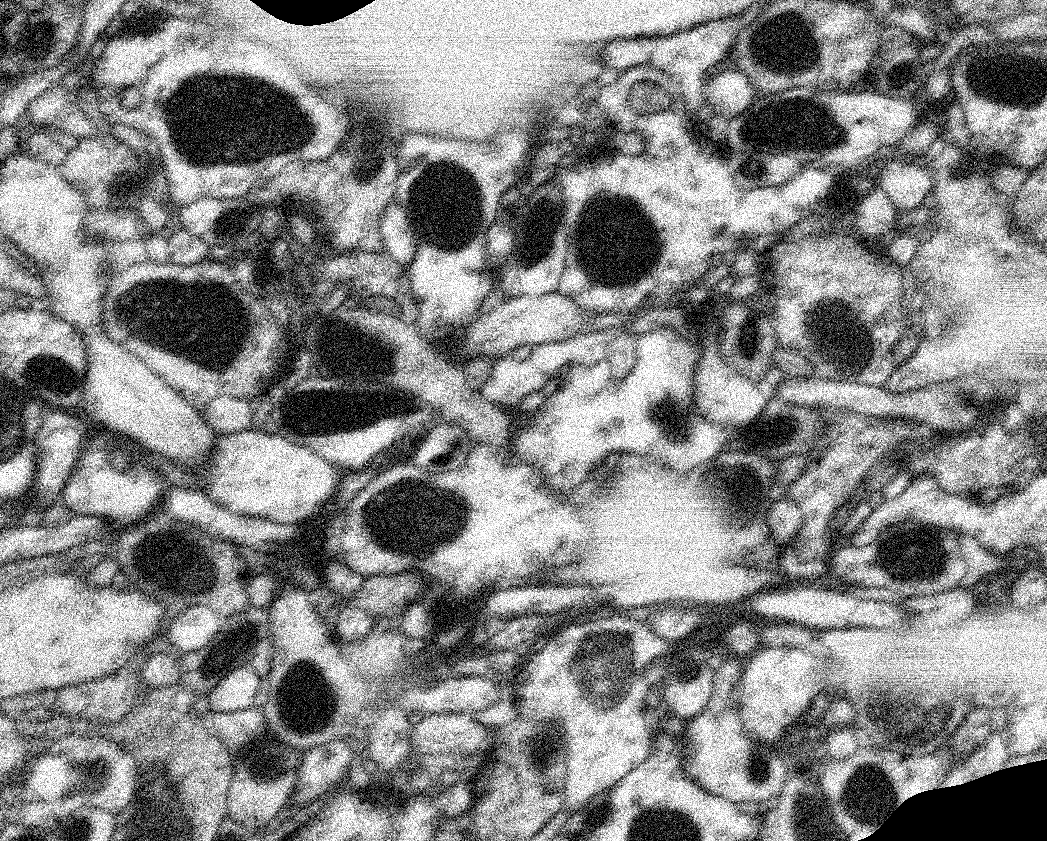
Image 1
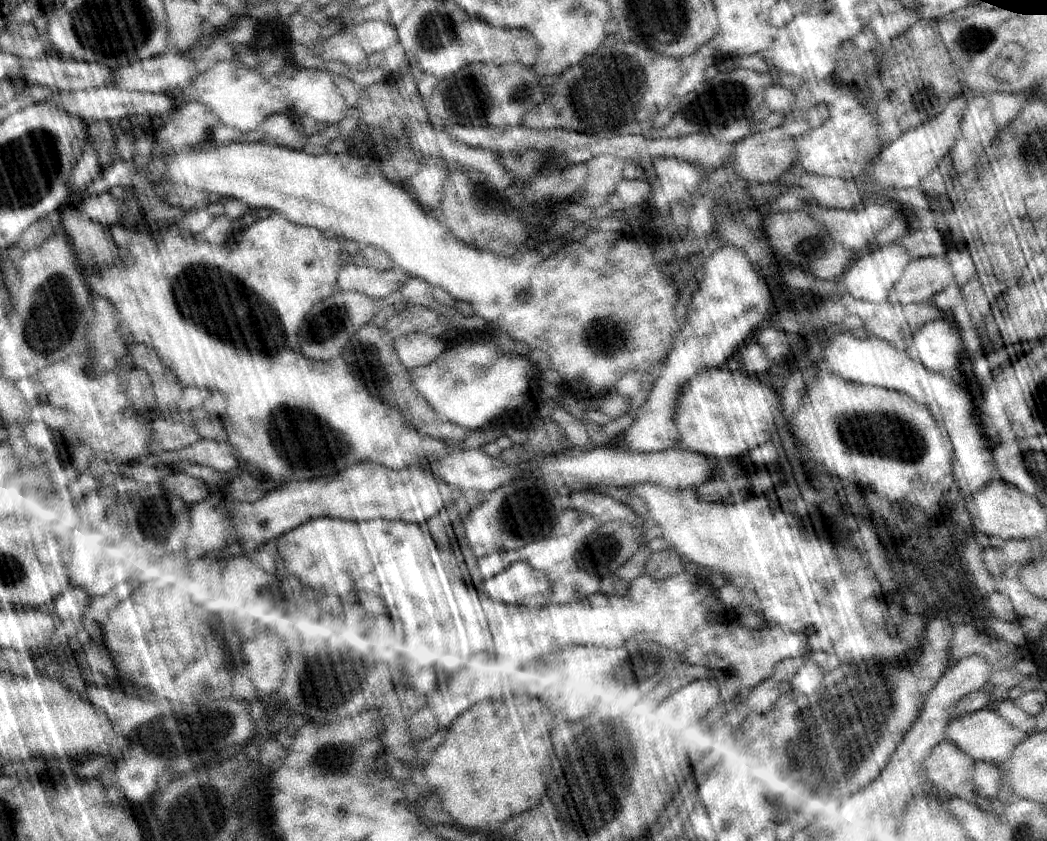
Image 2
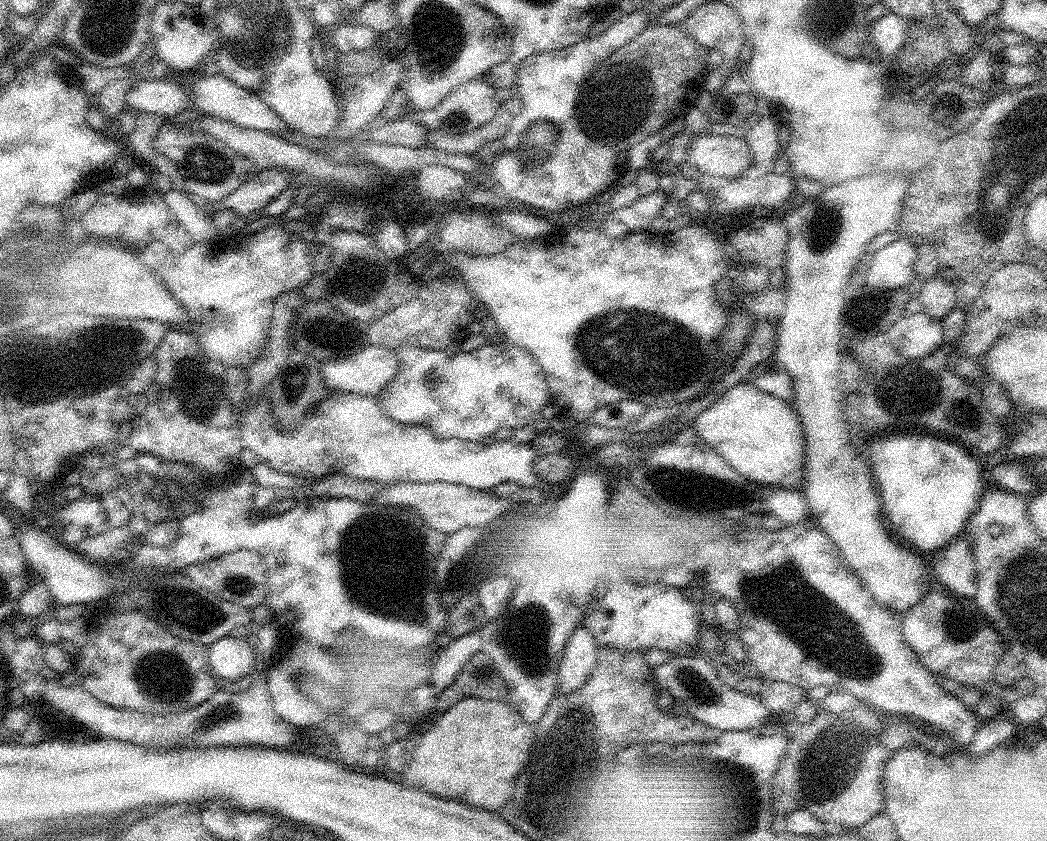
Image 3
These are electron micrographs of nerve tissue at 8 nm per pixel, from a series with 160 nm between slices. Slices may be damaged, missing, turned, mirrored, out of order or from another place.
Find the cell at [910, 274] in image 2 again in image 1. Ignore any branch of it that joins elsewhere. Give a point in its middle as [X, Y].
[159, 670]

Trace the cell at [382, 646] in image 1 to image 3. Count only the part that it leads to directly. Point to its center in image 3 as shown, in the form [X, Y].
[768, 247]

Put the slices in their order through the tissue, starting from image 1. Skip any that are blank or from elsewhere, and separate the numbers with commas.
1, 3, 2

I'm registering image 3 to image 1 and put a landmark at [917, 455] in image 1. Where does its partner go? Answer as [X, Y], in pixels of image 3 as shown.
[164, 257]

